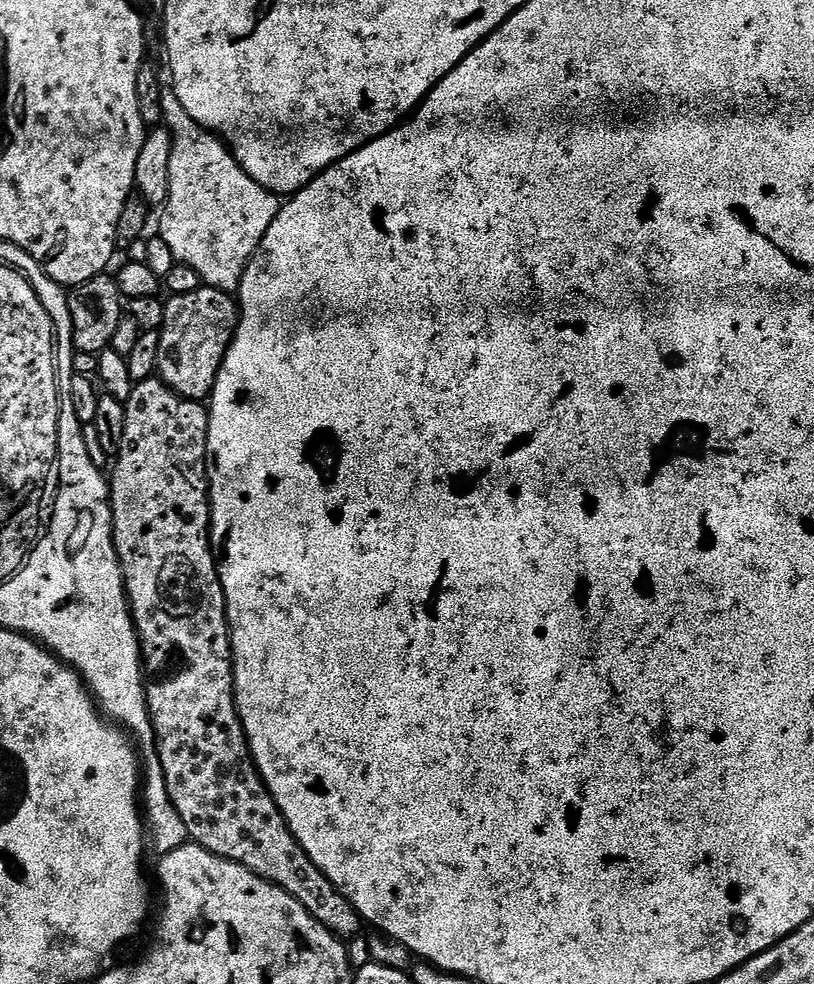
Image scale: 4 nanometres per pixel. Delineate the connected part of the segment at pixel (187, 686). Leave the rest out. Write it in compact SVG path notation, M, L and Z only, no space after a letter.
M151 378L137 383L133 387L130 398L124 405L126 410L126 430L122 434L120 452L114 457L116 469L110 472L110 507L112 510L112 533L116 538L116 553L120 558L120 565L124 571L124 588L128 592L128 604L132 607L132 621L136 624L136 633L140 635L140 654L144 658L144 674L148 686L148 709L152 725L156 731L156 752L162 762L162 770L166 774L166 788L170 790L170 798L174 802L177 814L186 822L188 839L193 844L200 844L210 854L218 854L230 862L238 862L246 866L254 874L266 878L271 884L277 884L286 890L326 930L341 938L359 937L362 930L362 921L358 910L354 910L352 903L340 893L314 866L314 862L302 850L302 846L294 838L286 818L280 812L280 807L274 802L270 790L264 784L260 771L256 768L256 761L252 758L252 751L248 748L248 739L240 721L240 712L236 709L236 679L232 673L232 634L228 626L228 607L224 601L224 591L220 581L220 569L217 557L214 555L210 529L212 527L212 505L208 490L208 408L201 401L188 400L179 396L173 388L169 388L163 380Z

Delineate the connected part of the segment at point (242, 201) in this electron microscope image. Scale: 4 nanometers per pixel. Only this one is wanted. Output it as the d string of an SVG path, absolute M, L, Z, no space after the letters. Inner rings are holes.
M162 91L162 124L172 135L170 194L162 205L158 236L170 246L175 263L198 270L209 288L229 294L240 291L244 271L258 250L270 222L278 218L281 197L258 186L236 161L231 148L216 133L186 114L176 93Z

